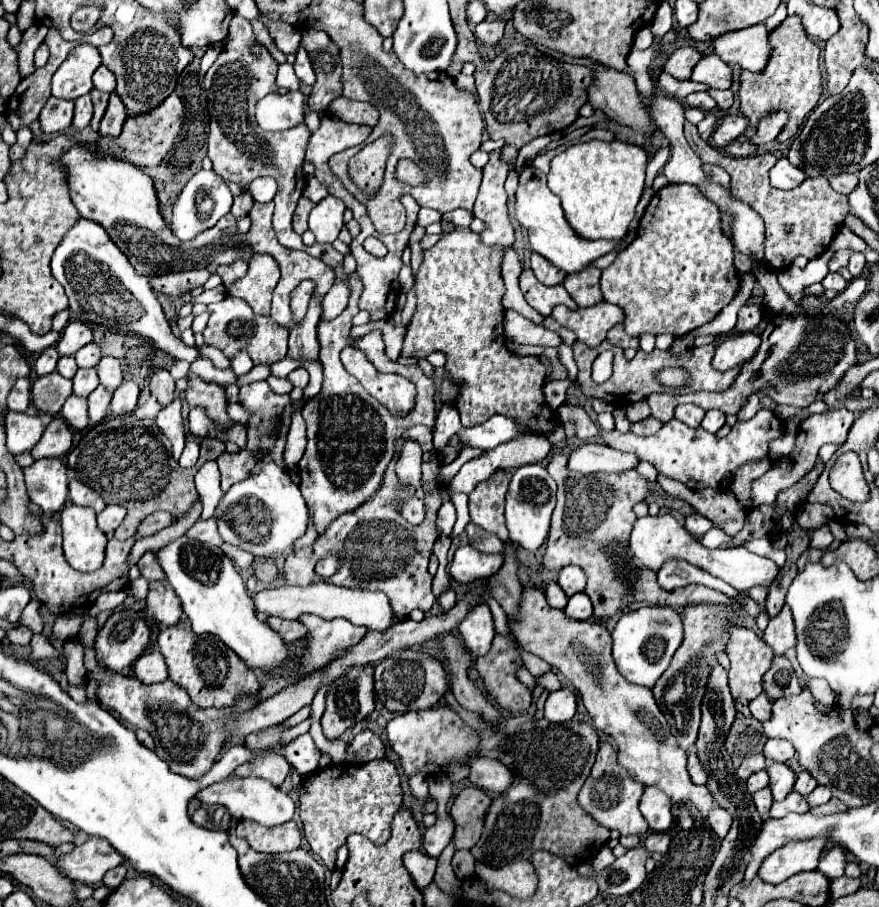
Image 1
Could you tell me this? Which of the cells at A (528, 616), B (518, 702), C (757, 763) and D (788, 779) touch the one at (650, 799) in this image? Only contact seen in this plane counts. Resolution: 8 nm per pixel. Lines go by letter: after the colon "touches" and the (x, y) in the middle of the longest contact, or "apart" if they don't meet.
A: touches (664, 793)
B: apart
C: apart
D: apart

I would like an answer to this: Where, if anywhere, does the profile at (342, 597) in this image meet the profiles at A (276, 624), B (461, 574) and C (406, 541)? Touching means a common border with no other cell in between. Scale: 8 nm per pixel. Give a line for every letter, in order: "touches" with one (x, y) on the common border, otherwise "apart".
A: touches (283, 618)
B: apart
C: touches (370, 591)

